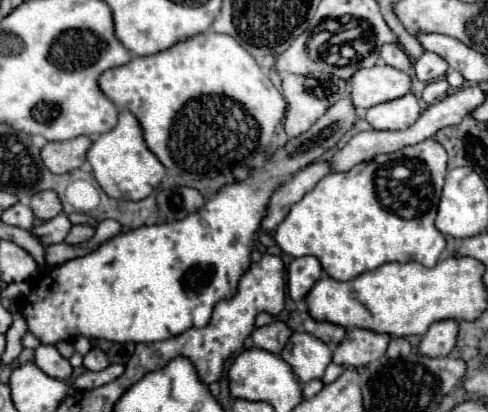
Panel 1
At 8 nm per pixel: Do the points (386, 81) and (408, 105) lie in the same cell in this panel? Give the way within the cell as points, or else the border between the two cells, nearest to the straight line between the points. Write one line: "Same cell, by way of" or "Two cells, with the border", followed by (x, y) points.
Two cells, with the border (363, 112), (370, 107), (404, 97), (404, 95), (411, 92)

